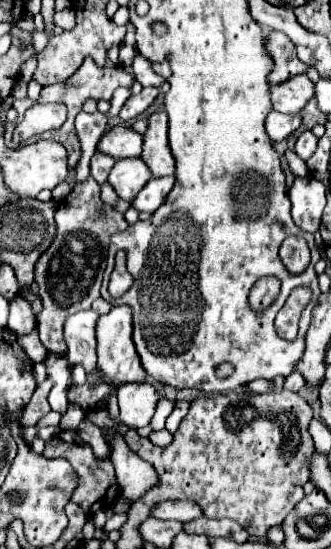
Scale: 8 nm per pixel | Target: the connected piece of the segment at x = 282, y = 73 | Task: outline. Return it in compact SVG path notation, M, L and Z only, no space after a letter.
M273 32L271 38L267 40L267 48L271 58L275 60L275 68L269 76L271 84L283 84L285 80L307 72L307 64L301 64L301 60L297 58L297 52L293 48L293 42L281 34L281 32Z

